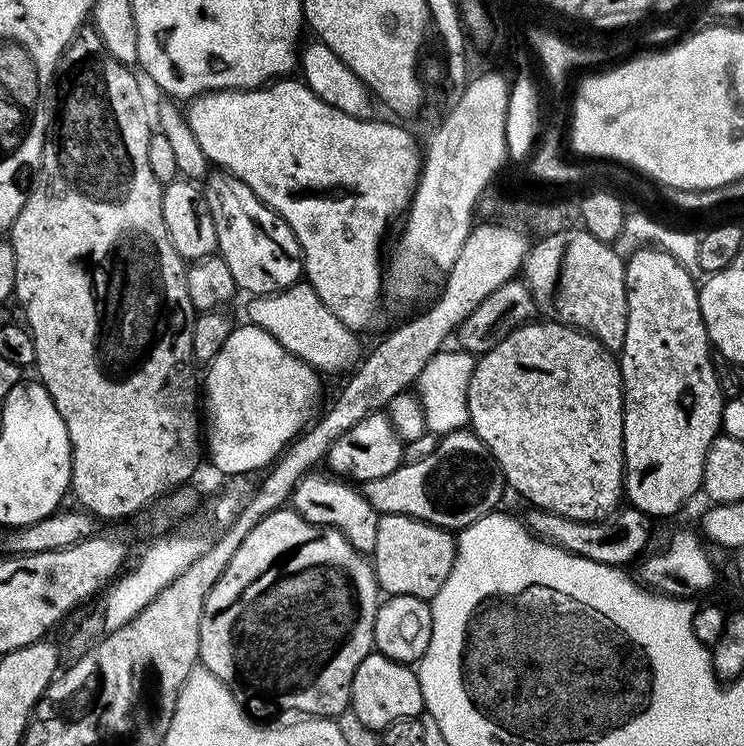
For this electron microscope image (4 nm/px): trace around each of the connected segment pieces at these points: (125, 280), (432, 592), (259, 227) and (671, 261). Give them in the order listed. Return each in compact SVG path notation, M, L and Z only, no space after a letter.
M91 26L81 27L75 38L66 46L66 50L60 56L60 63L56 69L54 81L55 91L58 93L58 115L55 117L54 126L49 127L48 135L44 137L44 153L40 159L39 169L34 177L34 183L29 187L28 195L24 198L24 205L18 214L18 218L12 223L10 229L10 243L14 250L14 262L16 263L16 273L14 274L14 300L20 303L20 312L23 323L26 325L29 334L34 338L34 354L36 363L34 372L37 372L39 383L50 394L54 406L58 406L58 414L62 414L62 422L66 422L66 434L70 438L72 447L72 483L70 485L71 495L76 495L76 500L83 511L93 517L101 516L104 520L120 520L123 516L132 516L135 512L143 513L153 502L161 499L165 494L189 483L188 480L196 472L196 467L200 464L200 452L202 456L202 416L196 413L196 392L198 396L198 380L192 373L194 361L192 358L192 321L194 319L194 309L190 302L190 294L186 294L186 261L180 257L178 250L170 242L170 234L166 230L166 222L162 218L162 194L164 193L161 182L154 176L150 166L150 158L147 157L147 148L154 135L153 125L148 125L148 108L144 105L144 92L140 89L140 84L136 81L137 73L127 64L118 62L106 50L102 38L97 34L95 28Z
M381 516L378 522L378 543L370 553L370 563L376 569L376 583L381 593L388 596L413 596L431 601L432 597L438 594L442 582L446 582L450 574L456 557L456 542L457 537L445 528L409 516Z
M212 170L202 180L202 191L206 206L210 206L210 218L214 218L216 252L226 262L226 266L230 266L230 274L234 274L234 282L241 293L249 292L247 295L252 298L273 296L276 292L301 283L304 276L304 255L294 230L290 230L288 223L269 204L262 202L262 198L258 198L258 194L254 194L254 190L242 182L242 178L223 170Z
M640 246L625 263L626 294L628 295L628 321L626 322L626 342L618 353L620 378L624 382L624 490L627 503L645 512L650 518L656 516L672 516L695 492L701 491L704 482L706 454L717 436L721 435L724 421L724 405L726 399L721 392L721 377L716 377L716 368L712 365L713 349L710 347L708 331L700 309L700 293L698 284L691 274L663 249L657 246Z

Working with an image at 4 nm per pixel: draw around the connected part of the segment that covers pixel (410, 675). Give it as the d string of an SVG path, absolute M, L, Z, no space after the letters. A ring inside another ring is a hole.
M375 650L362 658L362 666L354 670L350 705L351 715L356 715L358 723L365 724L368 728L376 728L375 730L383 730L390 726L390 722L398 722L411 716L419 717L424 711L420 677L409 665L386 658Z

